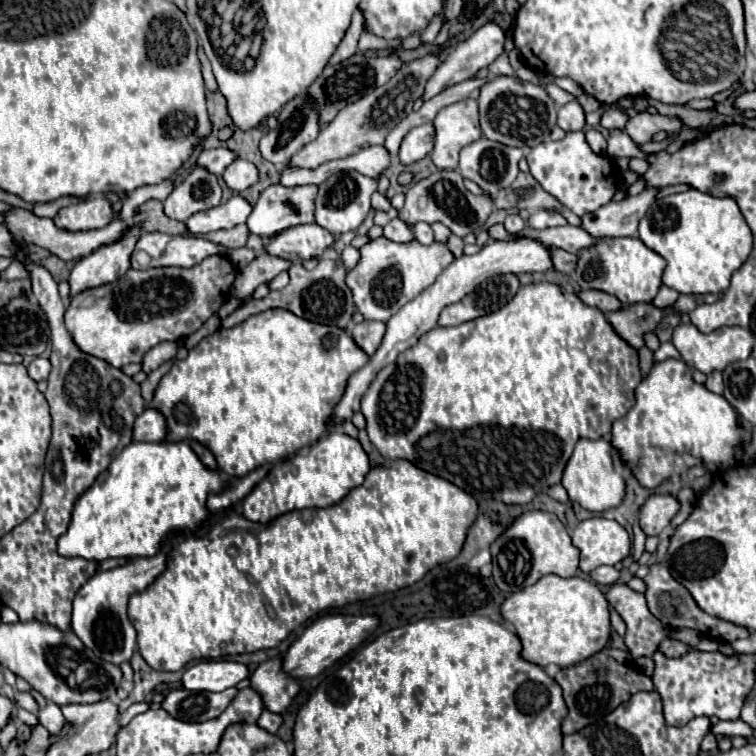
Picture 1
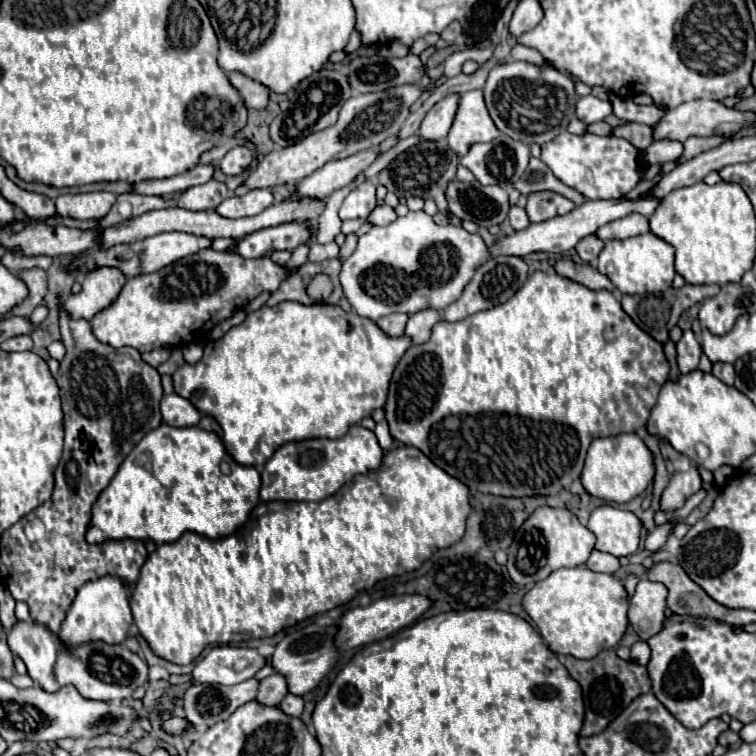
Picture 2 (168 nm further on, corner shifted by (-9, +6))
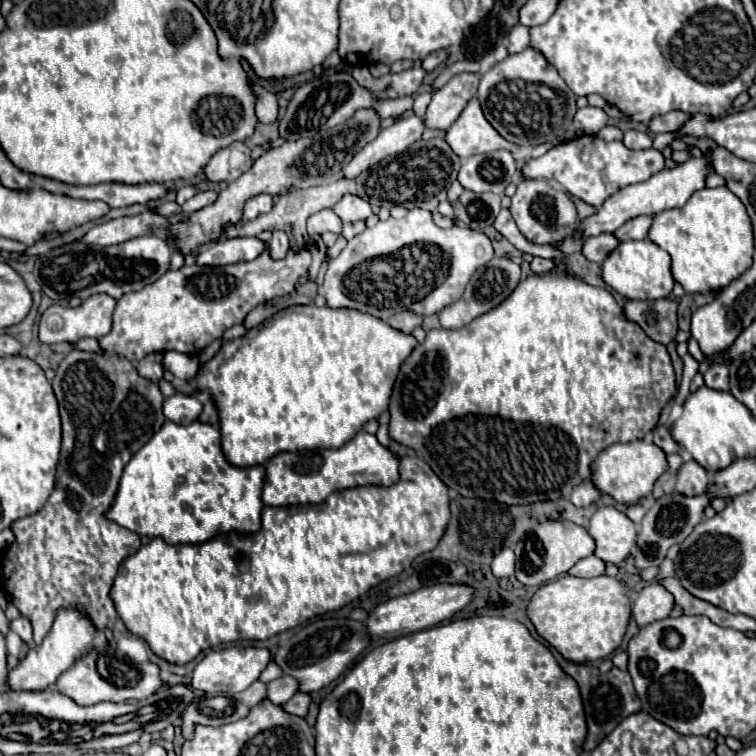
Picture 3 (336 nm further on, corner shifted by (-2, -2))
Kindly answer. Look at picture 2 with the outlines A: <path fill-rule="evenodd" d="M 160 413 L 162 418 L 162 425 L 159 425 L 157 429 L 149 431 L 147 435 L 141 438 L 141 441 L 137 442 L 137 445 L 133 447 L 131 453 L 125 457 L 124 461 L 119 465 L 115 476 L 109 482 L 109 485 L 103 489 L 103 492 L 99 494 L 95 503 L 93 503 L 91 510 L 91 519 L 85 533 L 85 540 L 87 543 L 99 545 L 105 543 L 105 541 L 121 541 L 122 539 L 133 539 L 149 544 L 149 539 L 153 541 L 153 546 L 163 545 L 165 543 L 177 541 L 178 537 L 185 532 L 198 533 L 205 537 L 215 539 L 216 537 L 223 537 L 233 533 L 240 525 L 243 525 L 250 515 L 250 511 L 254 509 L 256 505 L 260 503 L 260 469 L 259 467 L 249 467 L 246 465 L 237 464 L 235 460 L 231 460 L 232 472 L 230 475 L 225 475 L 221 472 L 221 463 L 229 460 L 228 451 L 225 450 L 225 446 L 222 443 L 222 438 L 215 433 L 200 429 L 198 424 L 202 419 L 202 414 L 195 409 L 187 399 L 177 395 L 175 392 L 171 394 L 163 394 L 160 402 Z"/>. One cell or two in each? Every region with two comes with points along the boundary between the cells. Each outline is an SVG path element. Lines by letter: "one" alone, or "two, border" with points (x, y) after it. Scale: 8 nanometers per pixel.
A: two, border (162, 424), (165, 423), (179, 427), (197, 426)

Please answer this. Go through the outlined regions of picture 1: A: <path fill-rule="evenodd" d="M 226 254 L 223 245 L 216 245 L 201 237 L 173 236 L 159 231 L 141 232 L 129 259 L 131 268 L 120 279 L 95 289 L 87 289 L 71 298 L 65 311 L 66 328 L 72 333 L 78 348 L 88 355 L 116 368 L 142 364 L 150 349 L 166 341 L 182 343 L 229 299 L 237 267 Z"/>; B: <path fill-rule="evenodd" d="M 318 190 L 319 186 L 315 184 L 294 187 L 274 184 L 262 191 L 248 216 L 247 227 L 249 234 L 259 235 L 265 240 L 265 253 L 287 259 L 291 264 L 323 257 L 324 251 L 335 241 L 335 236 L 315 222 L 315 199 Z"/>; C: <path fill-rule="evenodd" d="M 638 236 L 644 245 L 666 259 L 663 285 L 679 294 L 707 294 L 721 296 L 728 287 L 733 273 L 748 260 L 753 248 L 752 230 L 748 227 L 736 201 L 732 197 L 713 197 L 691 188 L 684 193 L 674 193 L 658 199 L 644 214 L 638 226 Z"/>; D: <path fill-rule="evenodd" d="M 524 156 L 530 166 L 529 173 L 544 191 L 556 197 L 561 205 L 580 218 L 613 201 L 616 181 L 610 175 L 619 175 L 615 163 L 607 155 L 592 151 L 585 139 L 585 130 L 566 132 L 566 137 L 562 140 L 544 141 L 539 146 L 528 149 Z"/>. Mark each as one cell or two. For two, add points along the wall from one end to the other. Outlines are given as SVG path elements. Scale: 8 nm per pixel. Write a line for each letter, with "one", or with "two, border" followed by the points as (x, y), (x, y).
A: two, border (225, 254), (208, 255), (200, 262), (188, 267), (158, 266), (147, 269), (131, 268)
B: two, border (315, 222), (295, 224), (264, 239)
C: one
D: one

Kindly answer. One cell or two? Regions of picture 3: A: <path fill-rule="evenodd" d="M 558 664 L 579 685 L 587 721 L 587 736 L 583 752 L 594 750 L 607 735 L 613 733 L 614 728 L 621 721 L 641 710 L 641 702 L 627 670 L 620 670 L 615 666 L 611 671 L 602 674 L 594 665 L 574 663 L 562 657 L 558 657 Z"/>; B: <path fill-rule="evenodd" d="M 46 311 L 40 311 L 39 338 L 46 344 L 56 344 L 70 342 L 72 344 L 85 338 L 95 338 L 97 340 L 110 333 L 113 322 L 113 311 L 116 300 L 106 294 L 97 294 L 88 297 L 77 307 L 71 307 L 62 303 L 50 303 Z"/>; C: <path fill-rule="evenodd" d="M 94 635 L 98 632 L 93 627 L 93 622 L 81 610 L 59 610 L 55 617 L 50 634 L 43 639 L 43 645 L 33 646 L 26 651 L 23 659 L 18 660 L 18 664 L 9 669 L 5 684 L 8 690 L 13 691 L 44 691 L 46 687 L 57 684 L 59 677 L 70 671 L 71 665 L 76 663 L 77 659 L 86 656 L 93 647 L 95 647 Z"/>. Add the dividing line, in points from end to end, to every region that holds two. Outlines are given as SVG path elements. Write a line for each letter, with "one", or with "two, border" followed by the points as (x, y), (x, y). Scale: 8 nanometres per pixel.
A: one
B: one
C: one

